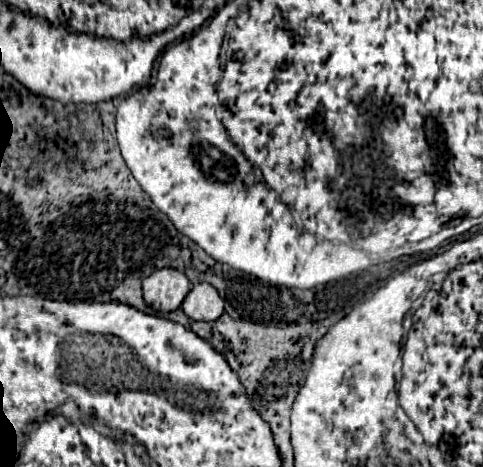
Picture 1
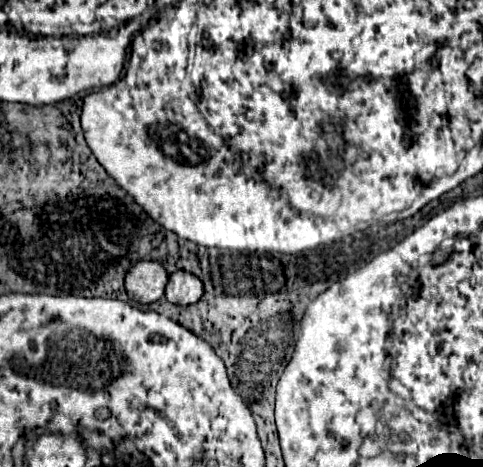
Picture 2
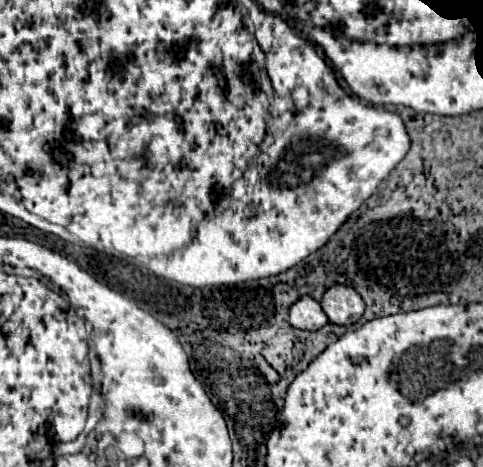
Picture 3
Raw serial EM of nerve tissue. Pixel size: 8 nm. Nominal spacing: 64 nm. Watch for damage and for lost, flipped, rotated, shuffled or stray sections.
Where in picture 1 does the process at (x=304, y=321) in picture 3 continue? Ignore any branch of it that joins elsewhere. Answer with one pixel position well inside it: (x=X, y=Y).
(x=204, y=303)

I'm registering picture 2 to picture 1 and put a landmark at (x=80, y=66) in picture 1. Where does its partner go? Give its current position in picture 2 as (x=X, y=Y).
(x=43, y=67)

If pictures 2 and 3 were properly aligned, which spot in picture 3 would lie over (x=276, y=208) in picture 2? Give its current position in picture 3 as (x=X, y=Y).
(x=206, y=244)

